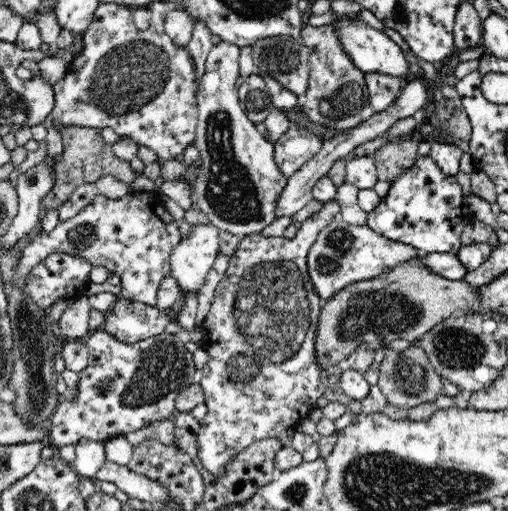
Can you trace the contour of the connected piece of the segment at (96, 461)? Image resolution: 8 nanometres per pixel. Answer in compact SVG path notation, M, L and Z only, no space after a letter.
M82 438L74 444L76 458L72 467L79 475L94 479L96 472L107 461L104 443Z

